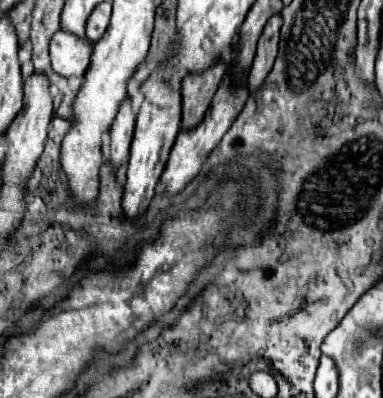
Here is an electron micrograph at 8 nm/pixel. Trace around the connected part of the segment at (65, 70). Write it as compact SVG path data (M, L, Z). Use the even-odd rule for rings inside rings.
M58 30L50 40L52 70L66 78L68 76L82 78L90 64L90 50L92 50L92 44L88 44L86 48L86 42L82 42L80 38L74 38L72 34Z

